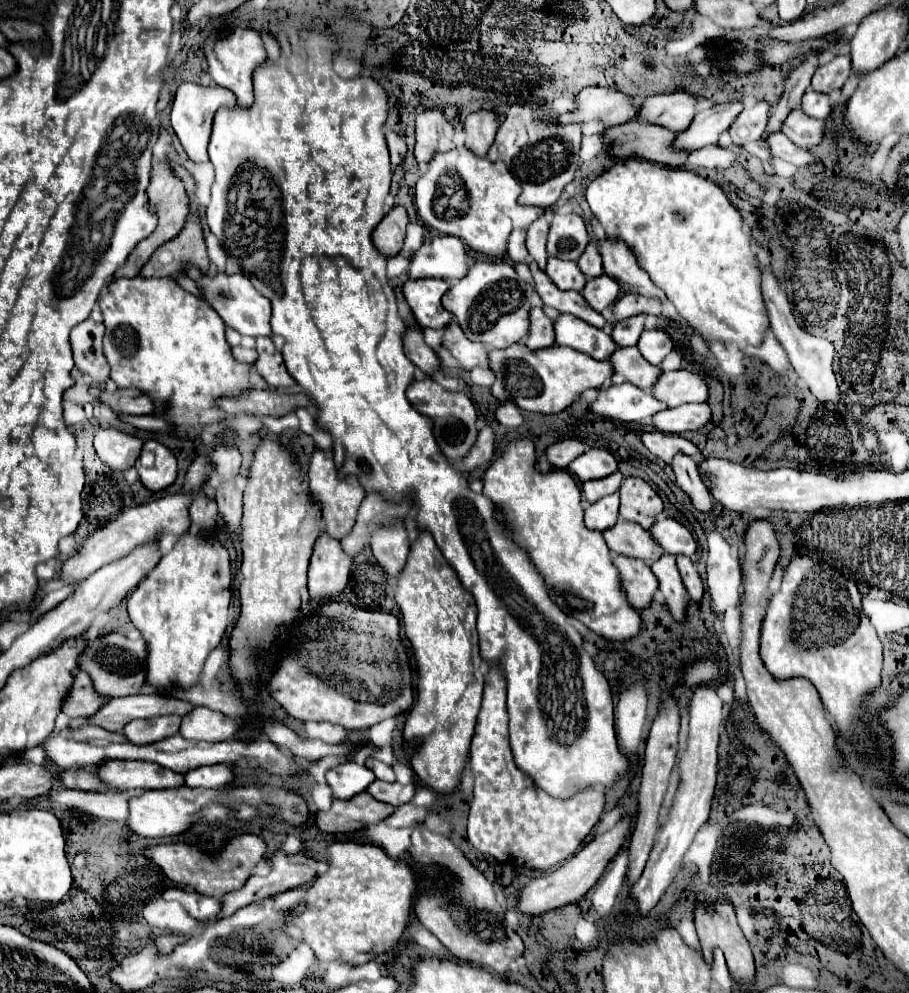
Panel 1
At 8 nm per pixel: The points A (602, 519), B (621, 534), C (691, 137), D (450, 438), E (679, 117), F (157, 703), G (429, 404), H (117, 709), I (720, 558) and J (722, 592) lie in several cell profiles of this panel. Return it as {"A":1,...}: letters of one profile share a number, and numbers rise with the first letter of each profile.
{"A":1,"B":2,"C":3,"D":4,"E":5,"F":6,"G":4,"H":6,"I":7,"J":7}

